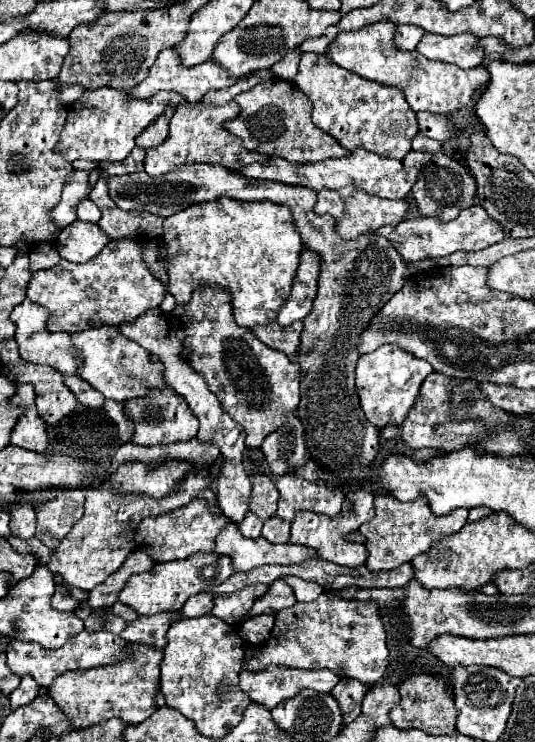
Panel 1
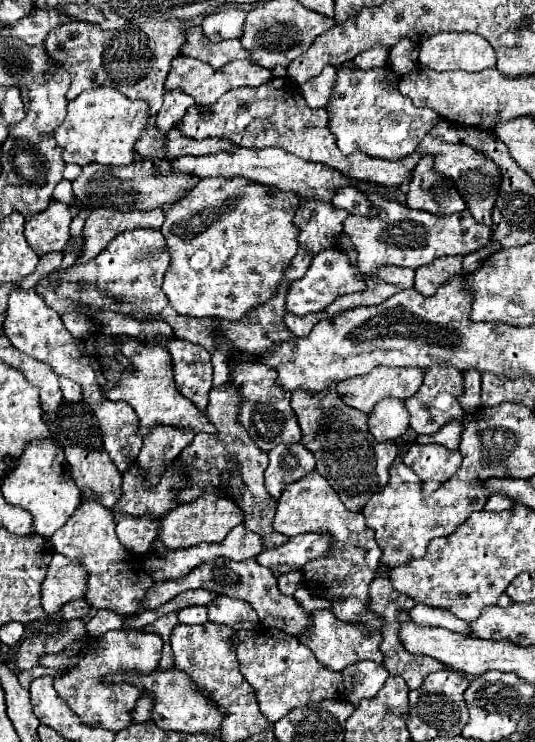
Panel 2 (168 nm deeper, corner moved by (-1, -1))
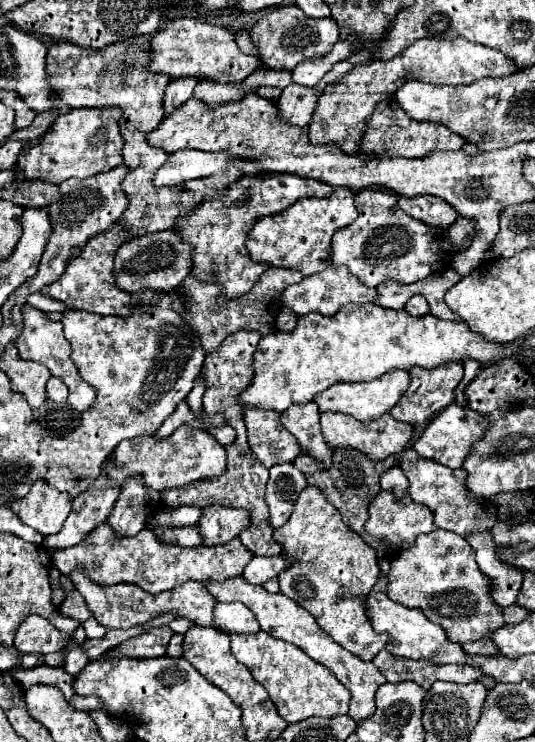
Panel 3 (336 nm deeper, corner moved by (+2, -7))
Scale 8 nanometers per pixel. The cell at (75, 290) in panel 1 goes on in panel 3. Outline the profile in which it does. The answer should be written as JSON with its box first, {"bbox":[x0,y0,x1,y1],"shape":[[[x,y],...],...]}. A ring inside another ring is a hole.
{"bbox":[114,230,192,294],"shape":[[[172,230],[166,232],[152,232],[138,238],[132,238],[124,242],[114,256],[114,282],[120,290],[138,294],[138,292],[170,292],[176,288],[192,270],[192,262],[188,258],[188,250],[184,250],[184,242],[172,234]]]}

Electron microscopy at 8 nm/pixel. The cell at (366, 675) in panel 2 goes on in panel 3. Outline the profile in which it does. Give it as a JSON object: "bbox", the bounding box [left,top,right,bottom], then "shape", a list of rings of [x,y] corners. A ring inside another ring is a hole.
{"bbox":[202,576,386,720],"shape":[[[234,576],[234,578],[226,578],[224,582],[202,582],[206,586],[206,590],[218,600],[218,602],[242,602],[244,606],[248,606],[260,628],[270,634],[272,638],[278,640],[286,640],[290,644],[300,646],[310,658],[314,658],[316,662],[322,662],[326,668],[330,668],[334,672],[334,676],[350,690],[352,698],[350,698],[350,710],[348,716],[352,720],[364,720],[368,716],[372,716],[374,712],[374,694],[378,690],[380,684],[386,682],[384,674],[372,664],[372,662],[364,662],[360,658],[356,658],[354,654],[350,654],[348,650],[344,650],[342,646],[338,646],[336,642],[332,642],[332,638],[328,638],[328,634],[324,634],[324,630],[320,630],[316,626],[316,620],[296,602],[292,602],[290,598],[286,598],[284,594],[270,594],[264,586],[260,584],[250,584],[244,576]]]}

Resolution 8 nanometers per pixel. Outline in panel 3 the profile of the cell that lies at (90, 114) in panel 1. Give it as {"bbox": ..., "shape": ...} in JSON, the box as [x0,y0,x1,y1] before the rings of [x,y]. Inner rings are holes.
{"bbox":[18,108,124,184],"shape":[[[74,108],[68,114],[58,116],[52,128],[40,138],[40,142],[32,146],[26,154],[20,154],[18,164],[24,168],[24,176],[28,180],[62,184],[68,178],[90,178],[92,174],[100,174],[104,170],[112,170],[124,164],[120,152],[124,142],[120,136],[118,120],[120,120],[118,108]],[[102,128],[108,128],[108,136],[106,136],[108,140],[94,142],[92,134],[102,132]]]}

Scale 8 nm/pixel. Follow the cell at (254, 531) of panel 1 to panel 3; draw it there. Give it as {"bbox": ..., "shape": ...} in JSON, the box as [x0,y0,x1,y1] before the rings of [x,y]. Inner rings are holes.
{"bbox":[52,522,254,594],"shape":[[[108,522],[96,526],[88,540],[56,550],[52,554],[54,566],[70,574],[74,568],[84,568],[88,576],[98,584],[116,584],[116,582],[132,582],[150,594],[160,594],[164,590],[172,590],[188,580],[216,580],[222,582],[232,576],[240,576],[244,566],[250,562],[254,554],[240,542],[240,538],[232,538],[222,546],[194,546],[182,548],[164,544],[156,538],[152,530],[142,530],[136,536],[116,536],[114,528]]]}

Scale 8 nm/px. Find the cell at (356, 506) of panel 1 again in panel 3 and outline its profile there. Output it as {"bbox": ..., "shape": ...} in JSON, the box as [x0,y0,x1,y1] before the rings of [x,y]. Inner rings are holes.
{"bbox":[244,554,290,584],"shape":[[[280,554],[280,556],[270,556],[270,558],[262,558],[262,556],[254,556],[250,560],[250,564],[244,570],[244,578],[248,578],[248,582],[252,584],[264,584],[266,580],[270,580],[272,576],[278,576],[282,570],[286,570],[290,566],[290,560]]]}

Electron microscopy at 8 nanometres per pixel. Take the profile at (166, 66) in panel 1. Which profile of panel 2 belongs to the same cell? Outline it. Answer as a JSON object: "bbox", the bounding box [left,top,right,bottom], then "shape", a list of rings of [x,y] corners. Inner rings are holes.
{"bbox":[165,54,273,106],"shape":[[[179,54],[179,56],[173,60],[173,68],[171,68],[169,76],[167,76],[165,86],[167,86],[167,90],[181,88],[181,90],[187,92],[189,96],[193,96],[197,104],[209,106],[209,104],[213,104],[215,100],[219,100],[219,98],[221,98],[225,92],[229,92],[229,90],[243,88],[243,86],[255,88],[255,86],[259,86],[259,84],[265,84],[265,82],[271,80],[271,78],[273,78],[273,74],[271,74],[267,68],[255,64],[255,62],[249,60],[249,58],[245,58],[245,60],[235,60],[235,62],[227,64],[225,68],[215,70],[215,68],[211,68],[209,64],[203,64],[201,60],[195,60],[195,58],[189,58],[189,56]]]}

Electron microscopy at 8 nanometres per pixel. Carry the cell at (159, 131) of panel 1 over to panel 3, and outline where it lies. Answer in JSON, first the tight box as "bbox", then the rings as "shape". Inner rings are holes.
{"bbox":[164,78,196,116],"shape":[[[176,78],[168,84],[166,88],[166,98],[164,98],[164,110],[170,116],[174,110],[178,110],[184,102],[192,98],[192,90],[196,86],[196,78]]]}

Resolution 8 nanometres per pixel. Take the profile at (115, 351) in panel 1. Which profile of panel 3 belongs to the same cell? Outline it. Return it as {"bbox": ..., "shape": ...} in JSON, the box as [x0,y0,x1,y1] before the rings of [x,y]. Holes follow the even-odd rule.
{"bbox":[108,424,226,490],"shape":[[[188,424],[180,426],[166,438],[158,438],[156,434],[144,434],[134,440],[124,440],[116,446],[112,454],[116,468],[108,470],[112,484],[124,484],[130,476],[140,474],[142,482],[154,490],[186,486],[196,480],[204,480],[210,476],[220,476],[226,466],[226,450],[212,434],[204,430],[196,430]]]}

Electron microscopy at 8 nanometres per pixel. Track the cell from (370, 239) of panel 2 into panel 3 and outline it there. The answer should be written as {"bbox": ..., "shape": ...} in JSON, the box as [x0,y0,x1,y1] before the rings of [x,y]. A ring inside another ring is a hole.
{"bbox":[332,190,456,288],"shape":[[[362,190],[356,194],[356,208],[358,218],[334,234],[332,264],[348,266],[348,270],[370,288],[388,280],[402,284],[424,280],[444,270],[446,260],[456,252],[448,228],[432,228],[404,214],[396,204],[396,196],[390,192]]]}

